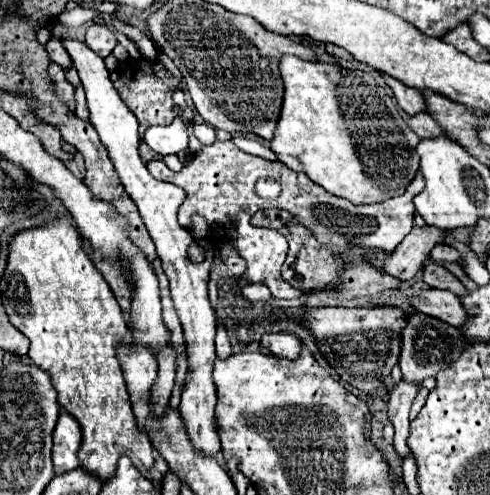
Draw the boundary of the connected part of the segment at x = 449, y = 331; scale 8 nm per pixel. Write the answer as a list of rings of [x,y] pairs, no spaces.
[[[409,313],[403,333],[401,333],[401,373],[403,377],[409,377],[409,381],[417,381],[421,383],[425,377],[437,375],[441,369],[445,369],[445,365],[451,365],[453,361],[457,361],[457,357],[469,347],[471,343],[463,337],[461,329],[437,319],[437,317],[429,317],[425,313]]]

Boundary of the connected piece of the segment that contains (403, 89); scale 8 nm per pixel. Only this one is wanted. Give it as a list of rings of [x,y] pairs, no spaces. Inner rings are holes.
[[[381,73],[381,77],[385,79],[385,83],[391,87],[397,103],[401,105],[401,109],[409,115],[413,113],[419,113],[419,111],[425,111],[425,107],[421,105],[421,91],[419,89],[413,89],[413,87],[407,87],[403,85],[401,81],[395,81],[393,77],[389,77],[387,73]]]

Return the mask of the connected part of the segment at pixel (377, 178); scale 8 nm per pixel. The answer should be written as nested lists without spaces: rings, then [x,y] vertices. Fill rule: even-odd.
[[[285,55],[279,59],[279,69],[281,69],[281,79],[283,79],[283,103],[281,103],[281,113],[279,113],[279,119],[277,119],[277,125],[275,125],[275,131],[273,131],[273,139],[269,141],[269,147],[271,151],[277,155],[279,161],[283,161],[289,169],[293,171],[303,171],[311,181],[315,181],[317,185],[321,185],[325,191],[329,191],[331,195],[337,195],[337,197],[343,197],[343,199],[349,199],[351,203],[377,203],[377,201],[385,201],[389,197],[395,197],[395,195],[401,195],[405,193],[407,185],[415,179],[417,175],[417,167],[419,167],[419,161],[417,161],[417,153],[415,153],[415,147],[417,147],[417,141],[419,137],[407,127],[405,119],[403,119],[403,113],[397,109],[397,103],[389,91],[389,87],[381,81],[377,81],[377,77],[373,77],[371,73],[363,73],[363,71],[351,71],[351,69],[345,69],[341,65],[333,65],[333,63],[321,63],[321,61],[303,61],[295,55]]]

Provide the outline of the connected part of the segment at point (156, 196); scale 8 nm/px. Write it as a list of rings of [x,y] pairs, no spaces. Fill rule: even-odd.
[[[63,39],[63,47],[69,51],[73,65],[81,77],[85,95],[87,95],[87,109],[91,113],[91,125],[95,127],[101,143],[109,151],[109,159],[115,165],[115,171],[119,175],[121,185],[125,187],[127,195],[133,199],[133,203],[139,209],[139,215],[143,223],[149,229],[149,235],[157,247],[157,255],[163,261],[163,269],[169,277],[171,283],[171,299],[175,305],[175,311],[179,315],[181,327],[183,327],[183,337],[185,337],[185,347],[187,347],[187,381],[181,393],[181,403],[179,411],[183,415],[185,427],[189,431],[189,437],[193,445],[207,453],[207,455],[217,455],[221,449],[219,445],[219,435],[213,429],[213,417],[215,417],[215,405],[217,405],[217,389],[213,385],[213,361],[217,359],[215,355],[215,313],[209,305],[207,299],[207,283],[209,283],[209,269],[211,269],[211,257],[199,265],[193,265],[187,259],[187,247],[195,241],[189,231],[181,229],[177,223],[177,211],[181,203],[185,201],[185,191],[173,183],[163,183],[153,179],[153,175],[147,171],[147,165],[137,153],[139,147],[139,131],[137,131],[137,117],[123,105],[119,93],[115,91],[109,71],[103,63],[103,59],[91,51],[87,45],[73,41],[73,39]]]

